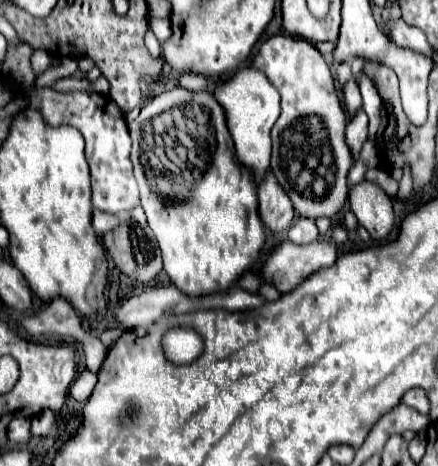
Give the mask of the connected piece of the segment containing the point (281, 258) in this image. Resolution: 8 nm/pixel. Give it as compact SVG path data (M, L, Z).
M316 240L304 246L284 242L264 264L262 274L266 282L272 282L280 292L292 292L314 272L328 268L336 262L338 248L330 240Z

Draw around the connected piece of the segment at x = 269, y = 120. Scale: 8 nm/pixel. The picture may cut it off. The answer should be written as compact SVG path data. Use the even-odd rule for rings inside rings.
M244 66L230 80L218 84L212 94L226 110L226 120L228 120L230 134L234 138L238 160L244 166L248 166L260 182L270 164L270 152L272 152L270 130L280 116L278 90L274 88L274 84L270 84L270 80L264 72L258 72L254 66Z

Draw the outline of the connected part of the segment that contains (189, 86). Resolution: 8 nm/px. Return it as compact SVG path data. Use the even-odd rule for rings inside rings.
M194 73L184 74L178 79L180 87L190 91L199 91L206 87L206 77Z

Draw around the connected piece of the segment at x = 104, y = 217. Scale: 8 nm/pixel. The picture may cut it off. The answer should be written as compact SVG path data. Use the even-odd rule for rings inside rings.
M94 210L94 218L92 218L92 226L98 234L106 234L110 230L114 230L120 224L120 216L112 216L112 214L104 214Z

